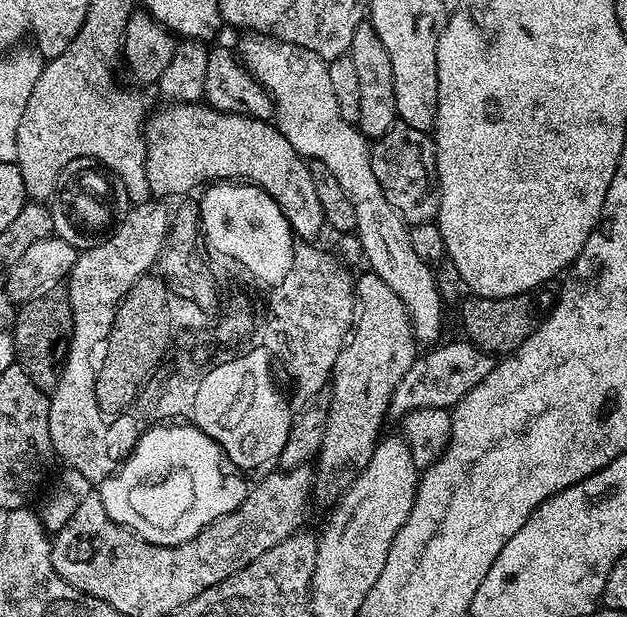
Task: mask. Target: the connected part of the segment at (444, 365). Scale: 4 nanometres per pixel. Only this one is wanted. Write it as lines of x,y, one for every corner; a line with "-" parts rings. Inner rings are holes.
461,342
450,343
447,347
435,346
427,350
430,351
427,355
419,354
415,358
414,364
408,369
408,373
404,373
404,377
400,377
400,385
396,385
392,393
389,414
391,420
400,421
409,411
425,407
452,409
468,393
472,393
472,389
476,389
476,385
480,385
480,381
484,381
488,373
492,373
495,356
488,351
481,351
472,342

